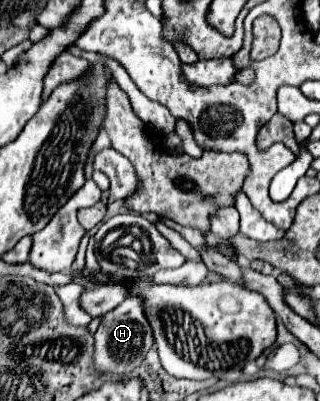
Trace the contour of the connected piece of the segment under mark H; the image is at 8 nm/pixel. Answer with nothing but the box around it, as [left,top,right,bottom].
[93,297,155,377]

